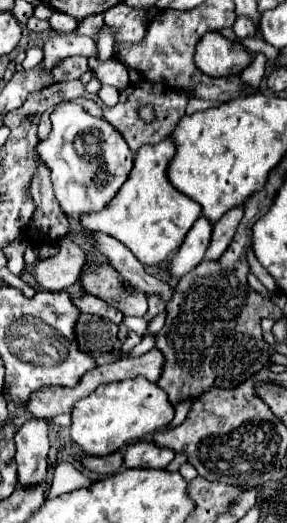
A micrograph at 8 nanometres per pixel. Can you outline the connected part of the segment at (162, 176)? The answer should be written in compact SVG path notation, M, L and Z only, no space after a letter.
M165 138L163 142L151 146L145 144L135 154L133 170L125 180L123 188L113 196L111 204L103 208L103 212L91 212L91 216L83 216L81 224L87 230L105 232L119 242L123 242L135 258L145 266L159 266L179 250L187 232L201 216L201 208L195 200L171 188L167 180L167 164L175 154L175 144Z

